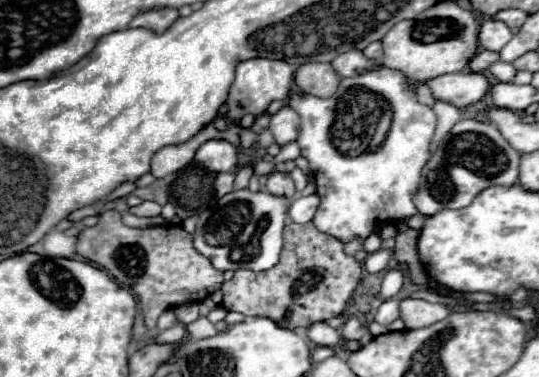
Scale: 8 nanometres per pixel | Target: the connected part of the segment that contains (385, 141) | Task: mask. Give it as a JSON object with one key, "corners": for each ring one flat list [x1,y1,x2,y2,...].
{"corners":[[379,68,353,78,341,78,339,88,331,98,317,98,309,94,293,94,289,98,289,106,301,118,297,144,301,148,301,156,309,160,315,174,317,194,321,196,313,224,321,232,331,234,341,242,349,242,355,236,365,240,387,220,407,228,407,218,417,214,411,196,419,186,419,172,423,164,427,164,431,158,429,142,433,138,437,118,433,108,417,102,417,96,409,90,407,82,409,80,401,72]]}

